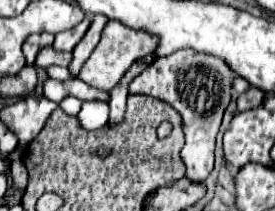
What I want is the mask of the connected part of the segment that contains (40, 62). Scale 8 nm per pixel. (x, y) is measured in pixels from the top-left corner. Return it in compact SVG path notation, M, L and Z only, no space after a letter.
M46 45L38 51L36 55L36 65L40 69L48 67L48 65L62 65L66 67L66 61L70 61L70 53L68 51L56 51L52 45Z

